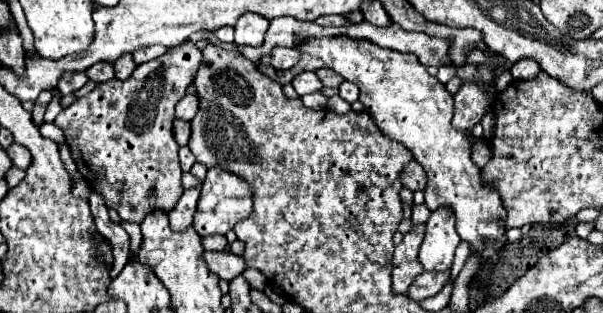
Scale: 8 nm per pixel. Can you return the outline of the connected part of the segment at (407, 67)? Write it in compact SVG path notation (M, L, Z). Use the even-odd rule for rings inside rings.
M346 36L310 38L298 40L296 48L320 58L326 68L332 68L344 80L354 82L360 88L360 102L372 114L378 128L390 140L412 150L416 162L426 170L426 206L436 210L448 204L456 214L456 230L460 238L470 242L472 250L482 254L482 262L496 262L500 248L506 244L506 232L498 226L498 218L504 218L506 212L502 210L496 190L484 186L480 168L470 160L472 144L450 124L454 98L446 86L436 76L428 74L426 66L422 66L414 54L386 50L382 46L374 46L374 42Z

